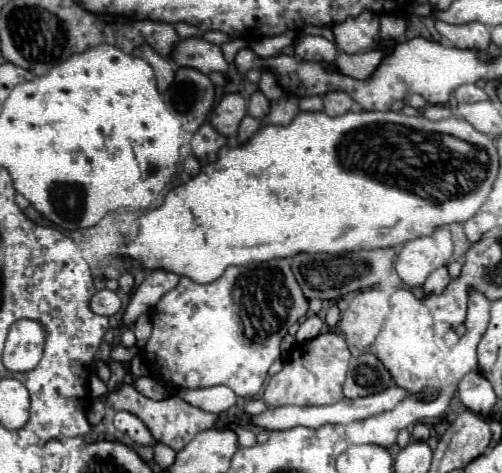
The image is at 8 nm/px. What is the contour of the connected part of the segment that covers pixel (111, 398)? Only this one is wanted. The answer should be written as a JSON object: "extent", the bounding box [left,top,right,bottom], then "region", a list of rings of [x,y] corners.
{"extent":[106,384,218,450],"region":[[[122,384],[118,390],[108,392],[106,394],[106,404],[110,404],[114,410],[126,410],[126,412],[136,414],[148,426],[148,430],[152,432],[156,442],[162,442],[162,444],[166,444],[174,450],[182,450],[198,434],[198,430],[212,428],[218,420],[218,414],[210,414],[210,412],[204,412],[200,408],[194,408],[178,396],[170,396],[166,400],[150,400],[150,398],[142,396],[130,384]]]}

